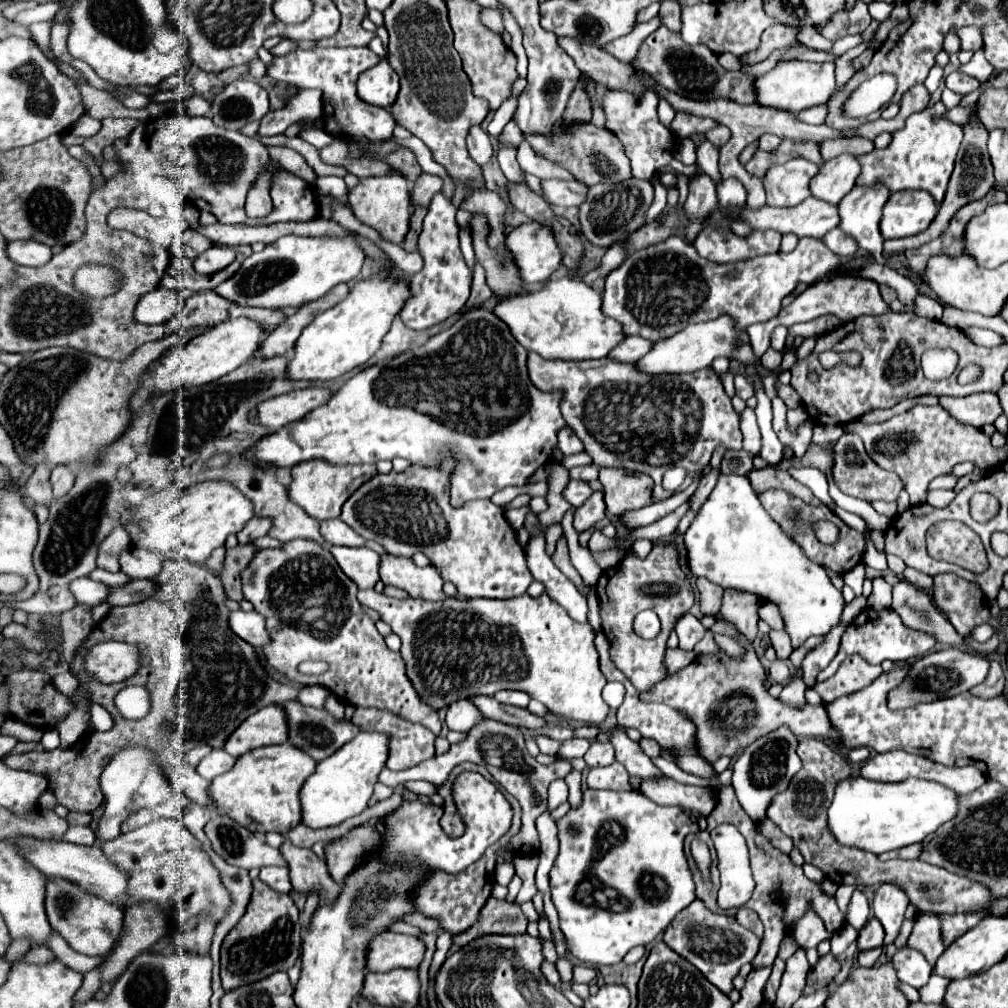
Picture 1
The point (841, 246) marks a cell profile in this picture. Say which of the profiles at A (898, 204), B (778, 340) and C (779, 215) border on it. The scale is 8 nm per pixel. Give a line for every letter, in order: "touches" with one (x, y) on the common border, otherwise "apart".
A: apart
B: apart
C: touches (829, 231)

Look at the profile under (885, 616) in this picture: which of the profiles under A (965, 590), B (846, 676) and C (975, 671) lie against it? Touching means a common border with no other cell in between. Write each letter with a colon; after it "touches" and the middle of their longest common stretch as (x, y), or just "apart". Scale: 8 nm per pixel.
A: apart
B: touches (846, 659)
C: touches (922, 655)

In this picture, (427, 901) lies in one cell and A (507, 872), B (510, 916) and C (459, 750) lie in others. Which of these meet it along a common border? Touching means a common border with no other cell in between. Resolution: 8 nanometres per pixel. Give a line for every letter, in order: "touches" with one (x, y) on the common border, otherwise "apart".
A: touches (494, 871)
B: touches (475, 920)
C: touches (520, 815)

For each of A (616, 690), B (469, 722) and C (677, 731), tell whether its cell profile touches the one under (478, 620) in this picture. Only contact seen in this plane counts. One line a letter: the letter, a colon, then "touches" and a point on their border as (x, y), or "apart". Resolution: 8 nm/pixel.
A: touches (602, 695)
B: touches (457, 699)
C: touches (598, 658)

